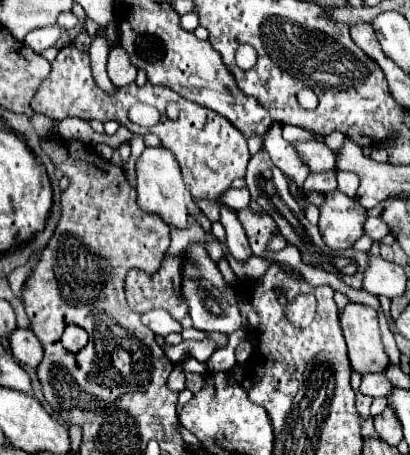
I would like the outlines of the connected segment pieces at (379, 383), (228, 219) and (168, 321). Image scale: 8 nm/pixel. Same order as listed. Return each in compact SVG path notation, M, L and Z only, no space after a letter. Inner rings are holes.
M364 374L362 376L362 384L360 384L360 392L372 398L378 396L388 396L394 390L394 386L390 384L390 380L384 374Z
M224 206L222 208L222 218L220 222L224 224L226 228L226 246L230 250L230 254L238 260L238 262L246 262L250 256L252 256L252 250L248 246L248 238L246 238L246 232L242 228L242 224L238 222L236 214L232 208Z
M162 308L150 310L150 312L142 314L142 322L144 322L154 334L160 334L160 336L168 336L170 332L176 332L176 334L182 332L180 322L176 322L176 320L174 320L166 310L162 310Z

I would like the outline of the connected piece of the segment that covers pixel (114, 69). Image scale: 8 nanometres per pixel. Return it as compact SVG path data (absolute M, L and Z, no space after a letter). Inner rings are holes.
M112 46L108 56L108 76L116 88L136 80L136 66L130 62L122 46Z

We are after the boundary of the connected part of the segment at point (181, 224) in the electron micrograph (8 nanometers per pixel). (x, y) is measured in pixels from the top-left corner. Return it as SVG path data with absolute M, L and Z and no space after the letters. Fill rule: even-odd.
M146 148L136 162L136 176L138 176L138 186L136 186L138 206L148 214L160 216L166 224L174 228L186 228L188 208L186 208L184 182L182 182L178 162L172 158L172 152L164 148Z

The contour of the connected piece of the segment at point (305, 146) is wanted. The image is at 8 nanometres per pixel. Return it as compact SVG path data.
M294 142L298 156L310 166L312 172L328 172L336 168L336 154L322 142Z

